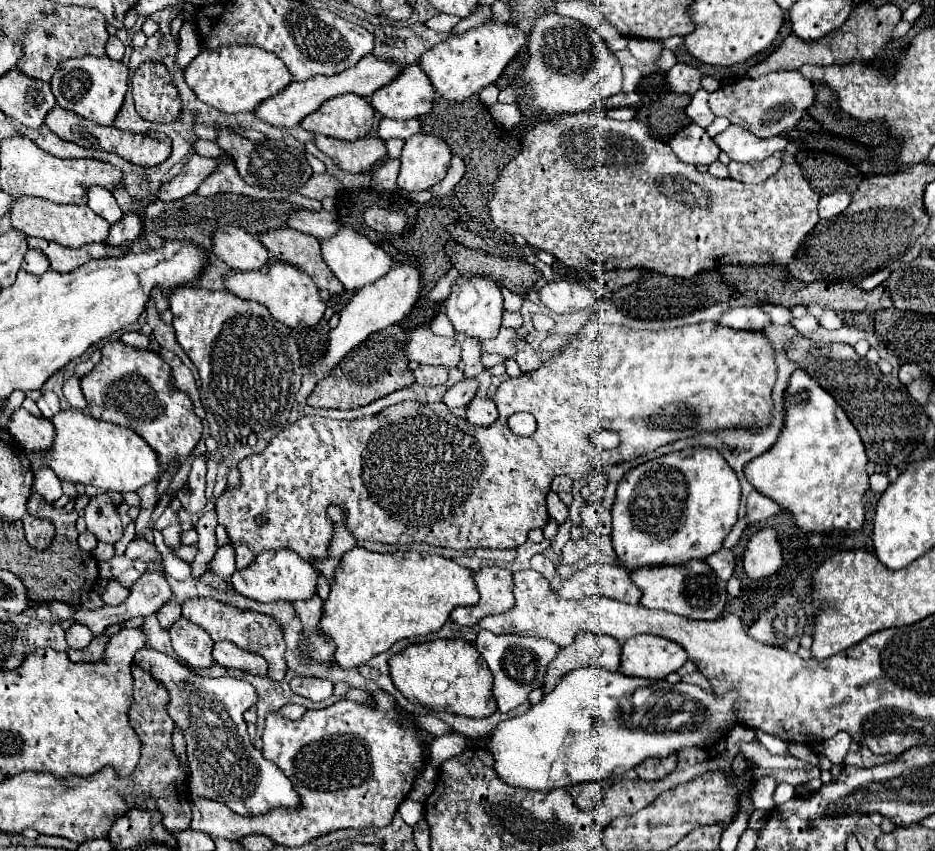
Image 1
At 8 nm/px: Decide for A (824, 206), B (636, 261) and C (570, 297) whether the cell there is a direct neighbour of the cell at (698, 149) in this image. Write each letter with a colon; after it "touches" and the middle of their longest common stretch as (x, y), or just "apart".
A: apart
B: touches (678, 156)
C: apart

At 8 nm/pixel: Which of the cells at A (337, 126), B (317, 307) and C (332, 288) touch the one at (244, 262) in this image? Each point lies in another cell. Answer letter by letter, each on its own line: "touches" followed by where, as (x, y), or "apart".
A: apart
B: touches (252, 270)
C: touches (265, 248)

